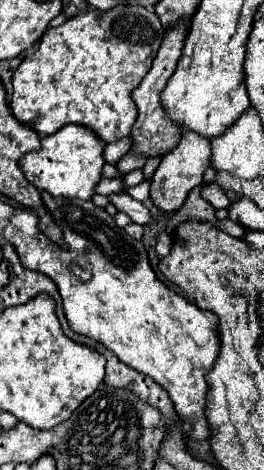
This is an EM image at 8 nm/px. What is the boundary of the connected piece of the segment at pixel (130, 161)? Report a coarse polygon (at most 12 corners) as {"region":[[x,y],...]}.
{"region":[[127,153],[119,163],[119,177],[125,177],[129,171],[143,169],[143,155]]}

